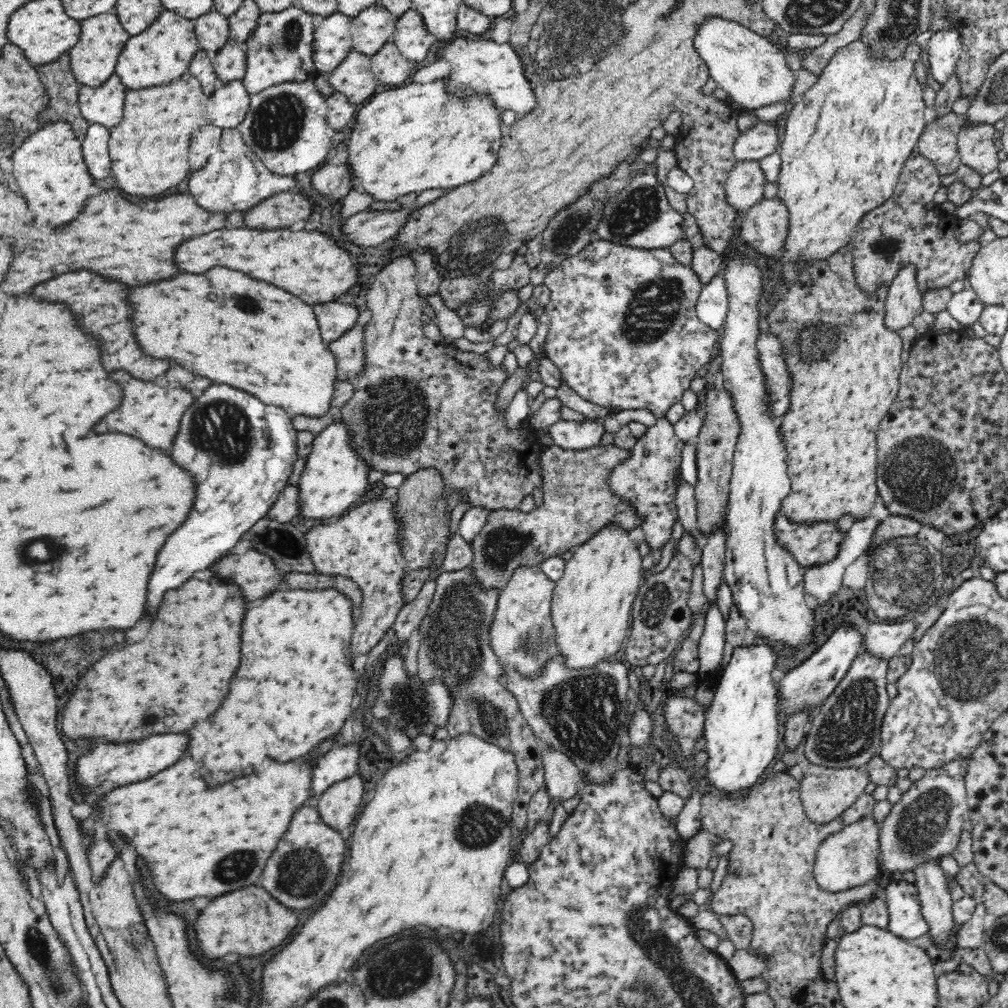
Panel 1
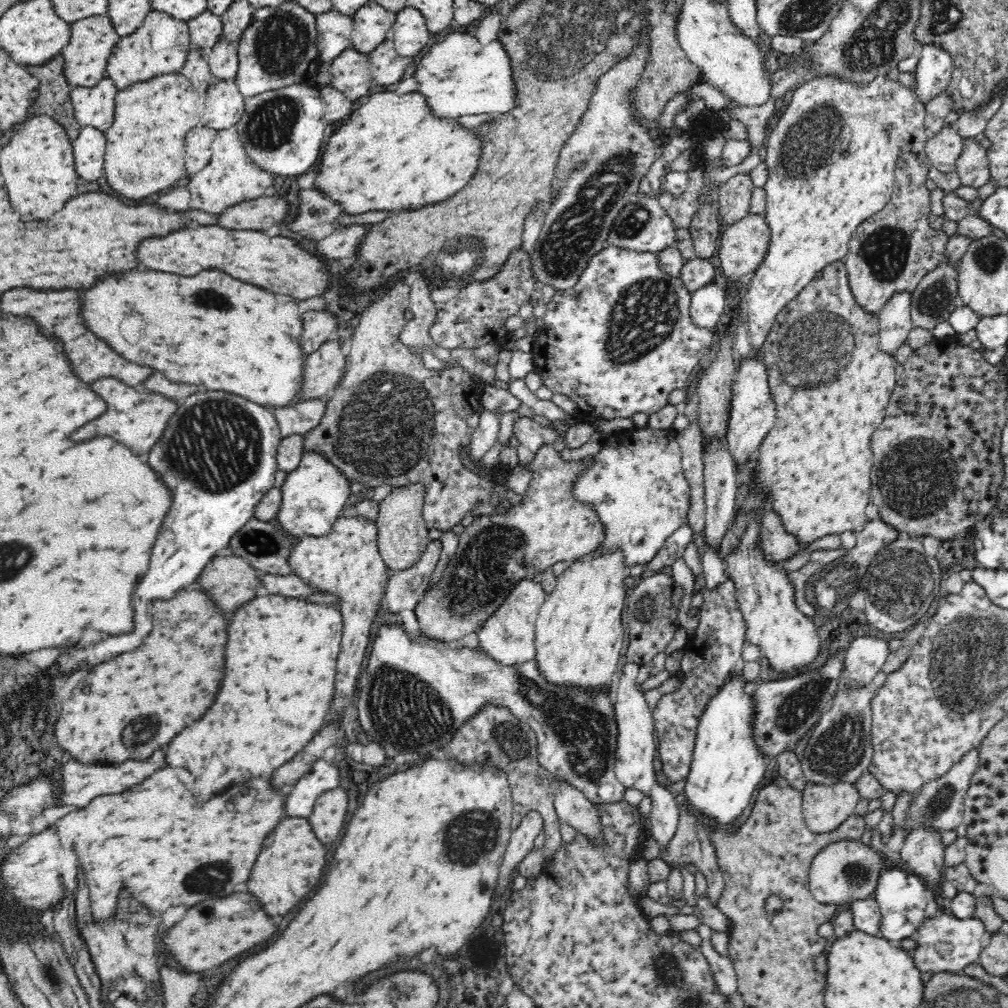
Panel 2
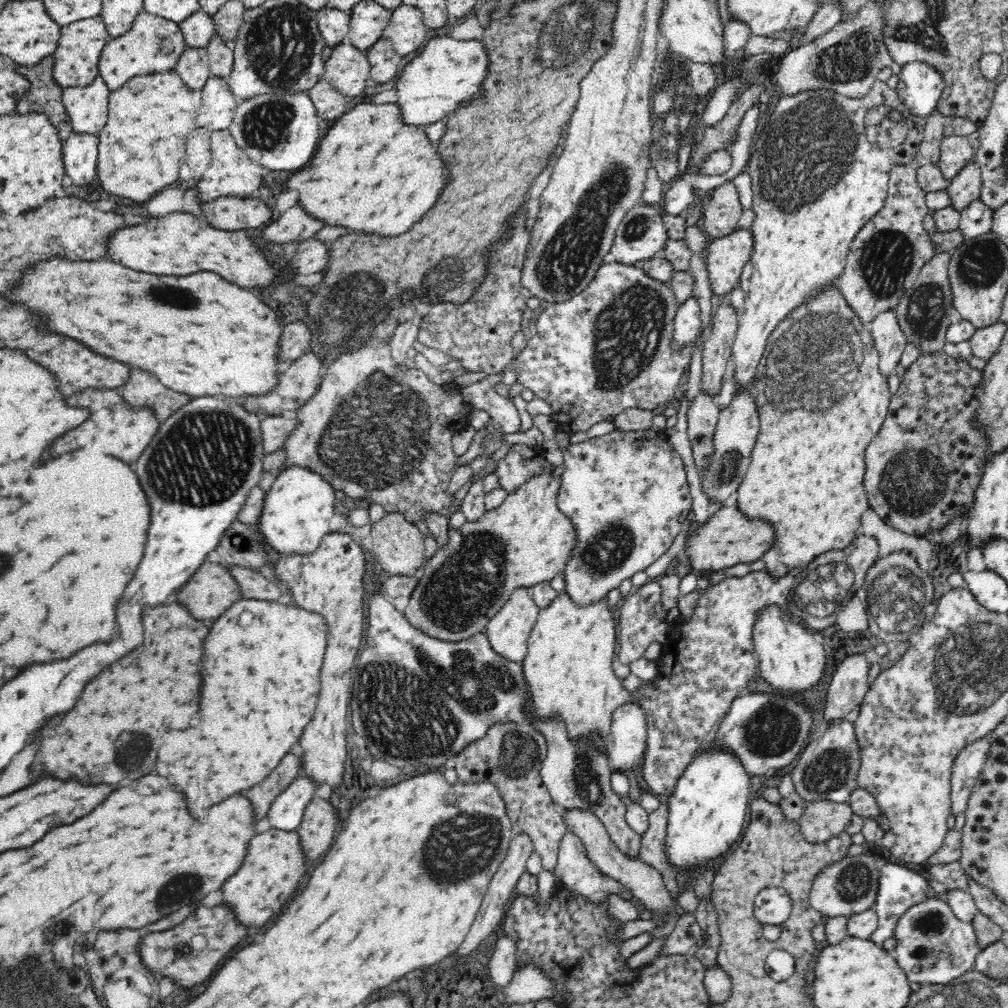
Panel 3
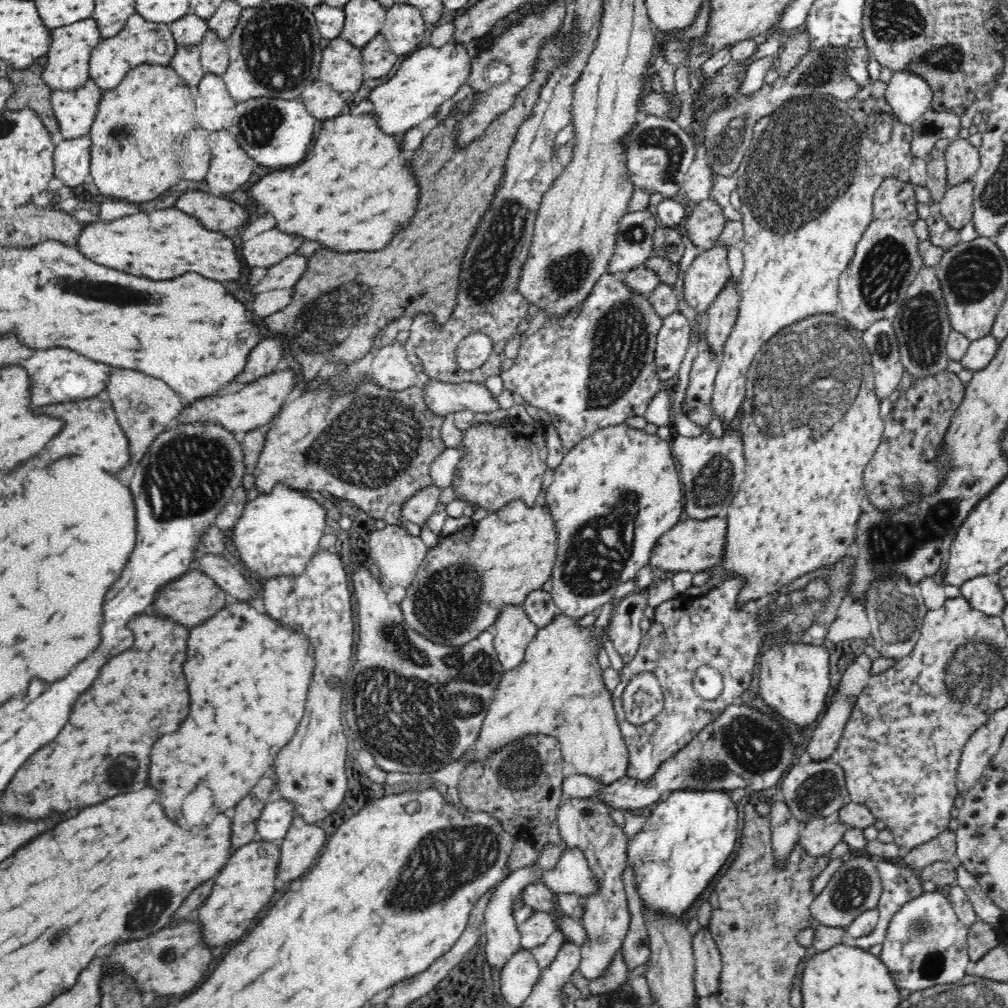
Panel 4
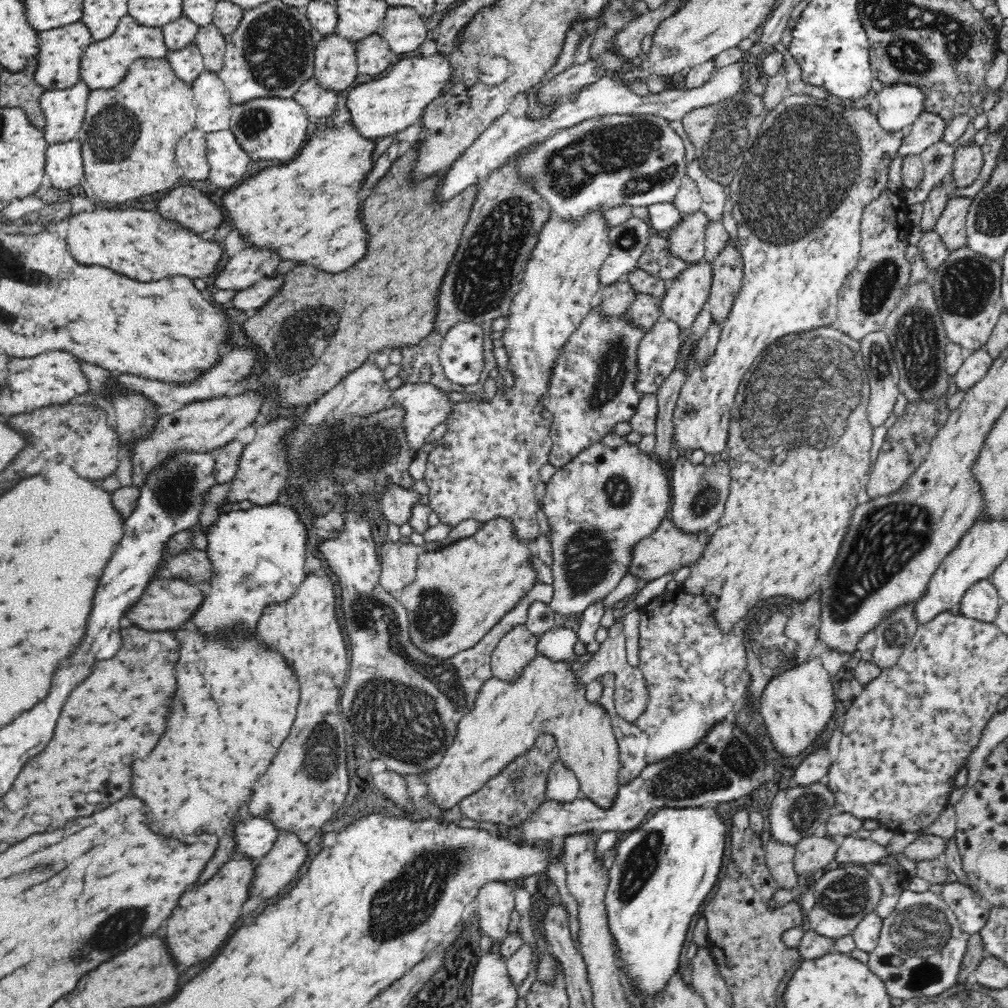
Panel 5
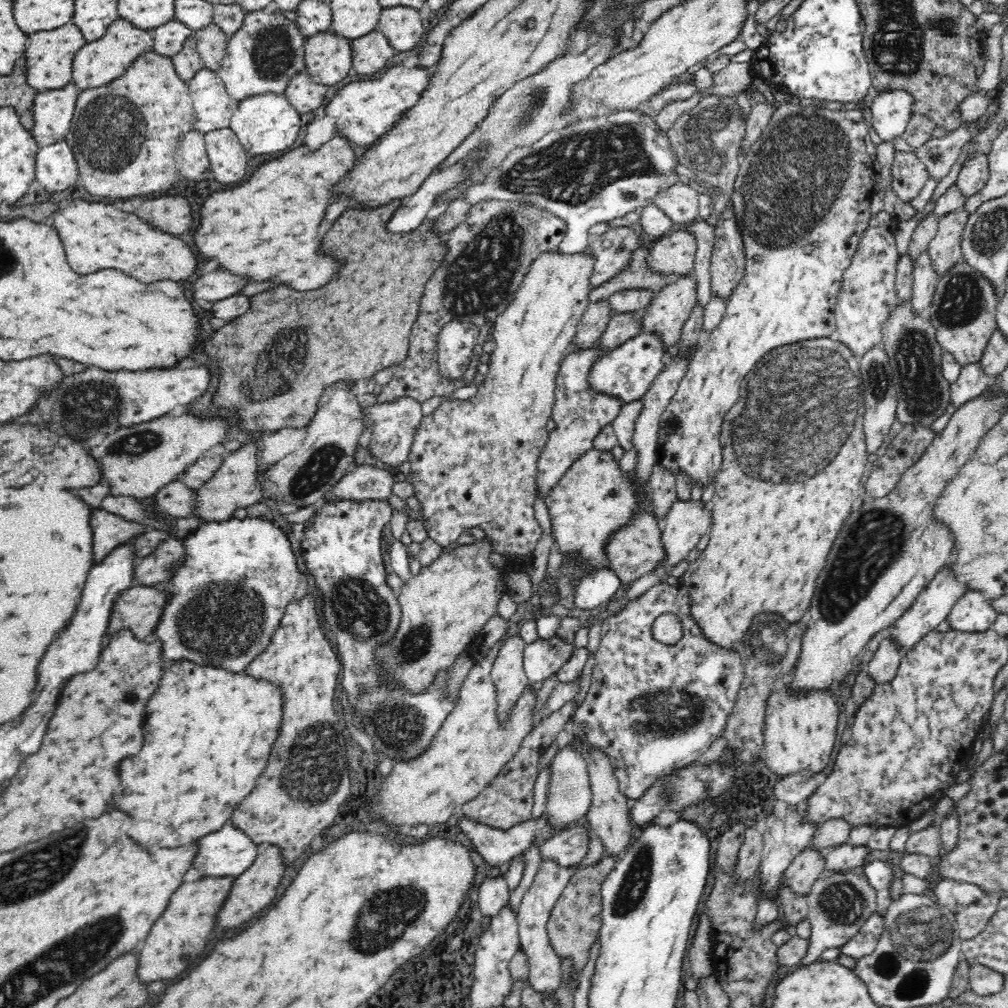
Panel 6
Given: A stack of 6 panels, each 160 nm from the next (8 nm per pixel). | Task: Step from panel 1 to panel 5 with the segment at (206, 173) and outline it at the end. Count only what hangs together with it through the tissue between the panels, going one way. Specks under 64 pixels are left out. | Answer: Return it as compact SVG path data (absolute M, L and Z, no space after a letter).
M228 128L226 130L219 130L218 132L208 133L206 142L208 142L208 162L211 166L207 178L208 182L212 182L218 188L232 188L238 182L242 182L244 180L244 174L248 170L247 166L250 164L250 156L242 149L231 129Z

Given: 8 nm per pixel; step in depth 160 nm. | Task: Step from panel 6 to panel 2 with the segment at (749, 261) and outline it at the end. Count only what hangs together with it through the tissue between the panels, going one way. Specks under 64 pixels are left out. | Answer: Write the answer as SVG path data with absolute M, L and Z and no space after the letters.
M824 76L824 78L815 78L806 82L793 90L792 98L784 114L778 120L772 132L770 132L763 144L762 162L766 163L766 171L768 171L768 179L762 187L766 191L766 208L763 216L764 221L770 227L770 242L768 242L768 250L762 262L757 269L747 277L745 282L747 285L743 288L743 302L746 304L746 323L748 332L750 332L750 348L755 350L756 354L761 354L761 350L768 338L770 329L774 324L779 312L794 298L797 294L810 284L813 278L817 277L822 270L829 264L836 261L844 260L848 252L850 238L853 237L855 230L867 218L873 217L874 214L880 212L892 198L895 180L895 168L899 158L906 153L921 153L924 151L926 141L928 140L925 127L925 105L916 99L916 93L906 86L900 85L897 81L888 80L887 76L878 76L873 82L865 85L854 85L854 83L843 82L832 76Z

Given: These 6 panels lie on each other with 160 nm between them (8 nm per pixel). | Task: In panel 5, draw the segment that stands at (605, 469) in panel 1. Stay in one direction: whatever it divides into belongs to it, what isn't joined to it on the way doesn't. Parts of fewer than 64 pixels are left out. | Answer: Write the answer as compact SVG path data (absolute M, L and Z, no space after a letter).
M502 517L481 524L474 535L446 548L420 554L413 582L398 594L398 601L409 615L408 634L412 645L423 654L443 661L476 646L535 584L536 572L528 562L529 554L528 546L517 542L512 524Z

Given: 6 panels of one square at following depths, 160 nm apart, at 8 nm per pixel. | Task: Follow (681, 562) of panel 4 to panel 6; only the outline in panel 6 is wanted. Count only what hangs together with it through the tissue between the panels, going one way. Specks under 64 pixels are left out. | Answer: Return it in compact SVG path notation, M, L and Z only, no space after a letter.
M646 509L632 510L630 522L625 526L618 527L605 545L605 554L608 558L608 568L612 569L621 578L623 585L640 578L642 574L648 574L654 570L658 562L665 560L664 548L661 542L662 526L656 521L652 513Z

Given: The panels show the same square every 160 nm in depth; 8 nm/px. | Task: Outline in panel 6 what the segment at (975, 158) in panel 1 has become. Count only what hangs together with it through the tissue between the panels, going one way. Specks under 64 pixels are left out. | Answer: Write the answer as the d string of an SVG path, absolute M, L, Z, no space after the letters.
M958 209L938 221L936 234L926 250L938 280L962 259L961 236L968 217L964 209Z

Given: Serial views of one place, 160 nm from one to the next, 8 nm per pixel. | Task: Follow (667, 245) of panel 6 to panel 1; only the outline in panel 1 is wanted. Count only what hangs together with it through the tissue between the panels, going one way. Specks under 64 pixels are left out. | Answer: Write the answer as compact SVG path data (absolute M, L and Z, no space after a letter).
M738 161L730 171L724 186L726 201L736 212L744 213L762 200L766 184L768 183L760 169L759 161Z

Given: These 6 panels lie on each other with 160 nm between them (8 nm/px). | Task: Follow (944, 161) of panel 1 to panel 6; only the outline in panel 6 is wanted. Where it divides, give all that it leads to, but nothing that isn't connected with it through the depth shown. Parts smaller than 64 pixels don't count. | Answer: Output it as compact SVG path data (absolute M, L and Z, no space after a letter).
M976 153L968 159L959 171L957 187L964 196L978 194L989 180L989 160L987 155Z

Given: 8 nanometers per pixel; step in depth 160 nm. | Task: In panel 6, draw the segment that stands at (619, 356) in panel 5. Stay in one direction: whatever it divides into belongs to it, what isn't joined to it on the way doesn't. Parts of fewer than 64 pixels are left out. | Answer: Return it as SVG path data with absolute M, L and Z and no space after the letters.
M596 343L590 349L568 351L561 362L561 368L555 380L554 404L551 412L555 427L554 430L549 432L549 439L542 449L542 454L537 462L538 472L536 472L534 493L543 500L568 472L570 465L583 454L593 449L592 440L596 438L600 428L611 424L612 420L620 412L620 406L622 406L620 400L616 399L616 397L596 393L586 383L592 364L596 362L596 358L600 358L602 355L598 351Z

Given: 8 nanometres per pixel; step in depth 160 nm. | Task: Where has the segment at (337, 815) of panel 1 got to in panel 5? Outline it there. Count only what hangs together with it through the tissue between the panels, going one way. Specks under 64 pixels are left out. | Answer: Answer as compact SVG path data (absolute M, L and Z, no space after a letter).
M280 831L270 852L255 864L248 898L261 896L266 900L280 894L280 890L297 878L306 854L306 844L300 842L296 834Z

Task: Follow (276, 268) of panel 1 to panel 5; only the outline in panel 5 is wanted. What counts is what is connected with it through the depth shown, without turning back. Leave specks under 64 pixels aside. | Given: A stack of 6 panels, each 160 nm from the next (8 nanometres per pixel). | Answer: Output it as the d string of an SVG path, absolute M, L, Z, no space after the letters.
M106 210L68 216L65 241L72 258L86 266L106 266L140 282L156 282L166 276L204 278L218 270L224 251L216 242L202 240L194 232L164 220L156 212Z

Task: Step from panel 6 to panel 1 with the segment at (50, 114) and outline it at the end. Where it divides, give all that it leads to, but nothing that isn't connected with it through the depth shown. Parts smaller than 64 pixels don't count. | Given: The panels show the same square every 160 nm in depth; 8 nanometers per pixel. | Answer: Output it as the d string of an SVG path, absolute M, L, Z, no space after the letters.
M116 74L97 87L82 85L78 90L81 116L89 124L96 123L111 129L122 120L124 92L126 88Z

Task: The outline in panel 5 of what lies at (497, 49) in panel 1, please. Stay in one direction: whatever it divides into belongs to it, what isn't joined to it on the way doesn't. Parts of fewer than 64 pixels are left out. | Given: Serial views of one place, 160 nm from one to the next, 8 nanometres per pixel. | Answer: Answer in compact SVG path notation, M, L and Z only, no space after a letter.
M442 54L430 58L405 57L394 64L384 78L352 88L346 97L346 109L350 112L354 129L372 141L420 123L429 102L449 87L453 71L447 58Z

